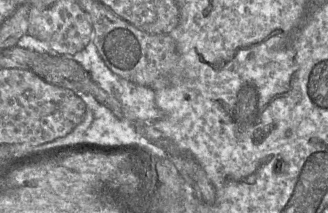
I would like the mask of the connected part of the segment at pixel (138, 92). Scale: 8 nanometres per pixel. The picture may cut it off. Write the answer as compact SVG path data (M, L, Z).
M120 77L116 98L123 109L123 118L129 122L152 123L162 117L155 102L153 89L132 83Z

